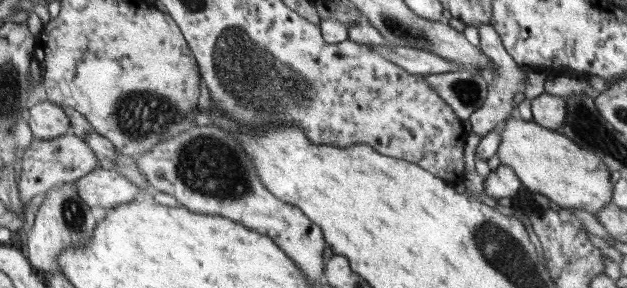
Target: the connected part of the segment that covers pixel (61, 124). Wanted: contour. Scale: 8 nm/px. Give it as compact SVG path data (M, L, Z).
M38 102L28 110L28 126L38 140L56 140L70 132L70 122L60 106L50 102Z

